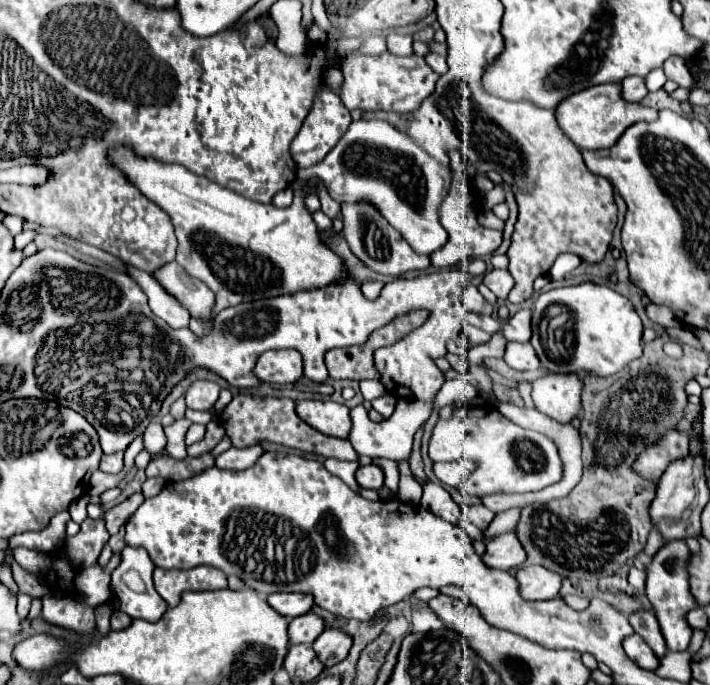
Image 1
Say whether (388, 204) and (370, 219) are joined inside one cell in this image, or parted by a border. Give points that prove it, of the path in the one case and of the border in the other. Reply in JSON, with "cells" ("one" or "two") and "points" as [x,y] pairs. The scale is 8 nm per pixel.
{"cells":"two","points":[[341,204],[359,204],[363,202],[372,205],[399,231],[415,253],[431,257]]}

